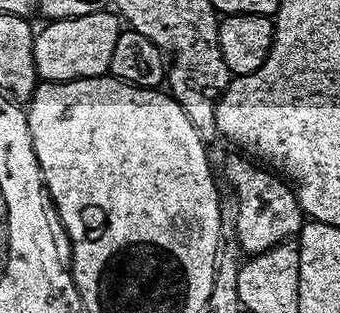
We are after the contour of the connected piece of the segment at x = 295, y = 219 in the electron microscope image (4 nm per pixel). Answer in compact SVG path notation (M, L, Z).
M249 158L246 159L227 161L226 183L234 190L232 218L234 232L238 234L238 246L251 257L270 247L293 240L302 230L304 212L302 206L298 204L298 197L294 194L293 186L285 178L279 177L273 170L263 169Z

